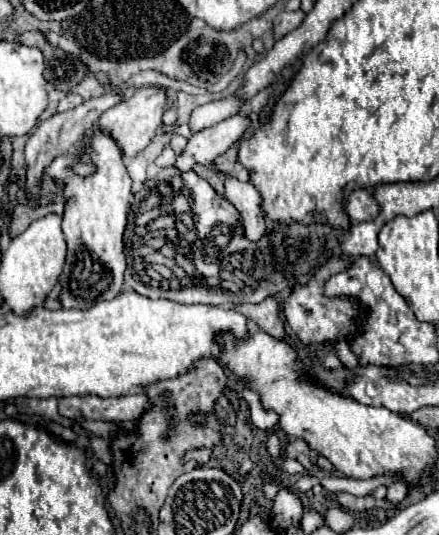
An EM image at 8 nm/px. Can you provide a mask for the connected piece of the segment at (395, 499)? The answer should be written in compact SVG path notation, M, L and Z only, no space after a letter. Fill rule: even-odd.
M391 483L389 487L387 487L387 501L391 501L391 503L399 503L399 501L403 501L403 497L407 495L407 487L403 485L403 483ZM401 497L401 499L399 499Z

